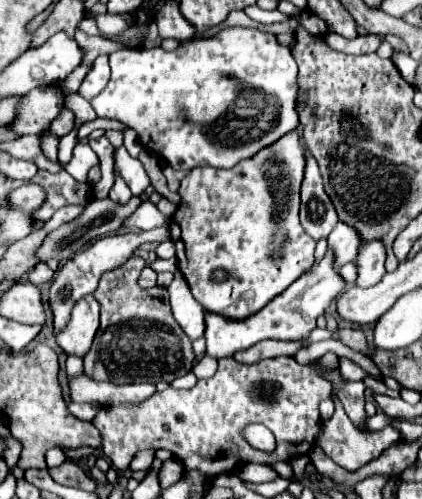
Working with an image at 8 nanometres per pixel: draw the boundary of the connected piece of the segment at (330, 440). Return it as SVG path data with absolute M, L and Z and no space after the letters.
M332 391L332 401L334 401L334 407L336 407L336 409L334 409L334 415L332 415L332 419L330 419L328 423L322 424L322 429L316 438L316 443L334 463L338 463L340 467L344 467L346 471L356 471L356 469L360 469L362 465L366 465L368 461L372 461L372 457L378 457L392 441L398 441L400 431L394 429L394 427L386 427L386 429L376 431L376 433L366 433L366 431L356 429L356 427L350 423L348 415L344 413L344 405L336 399L334 391Z

